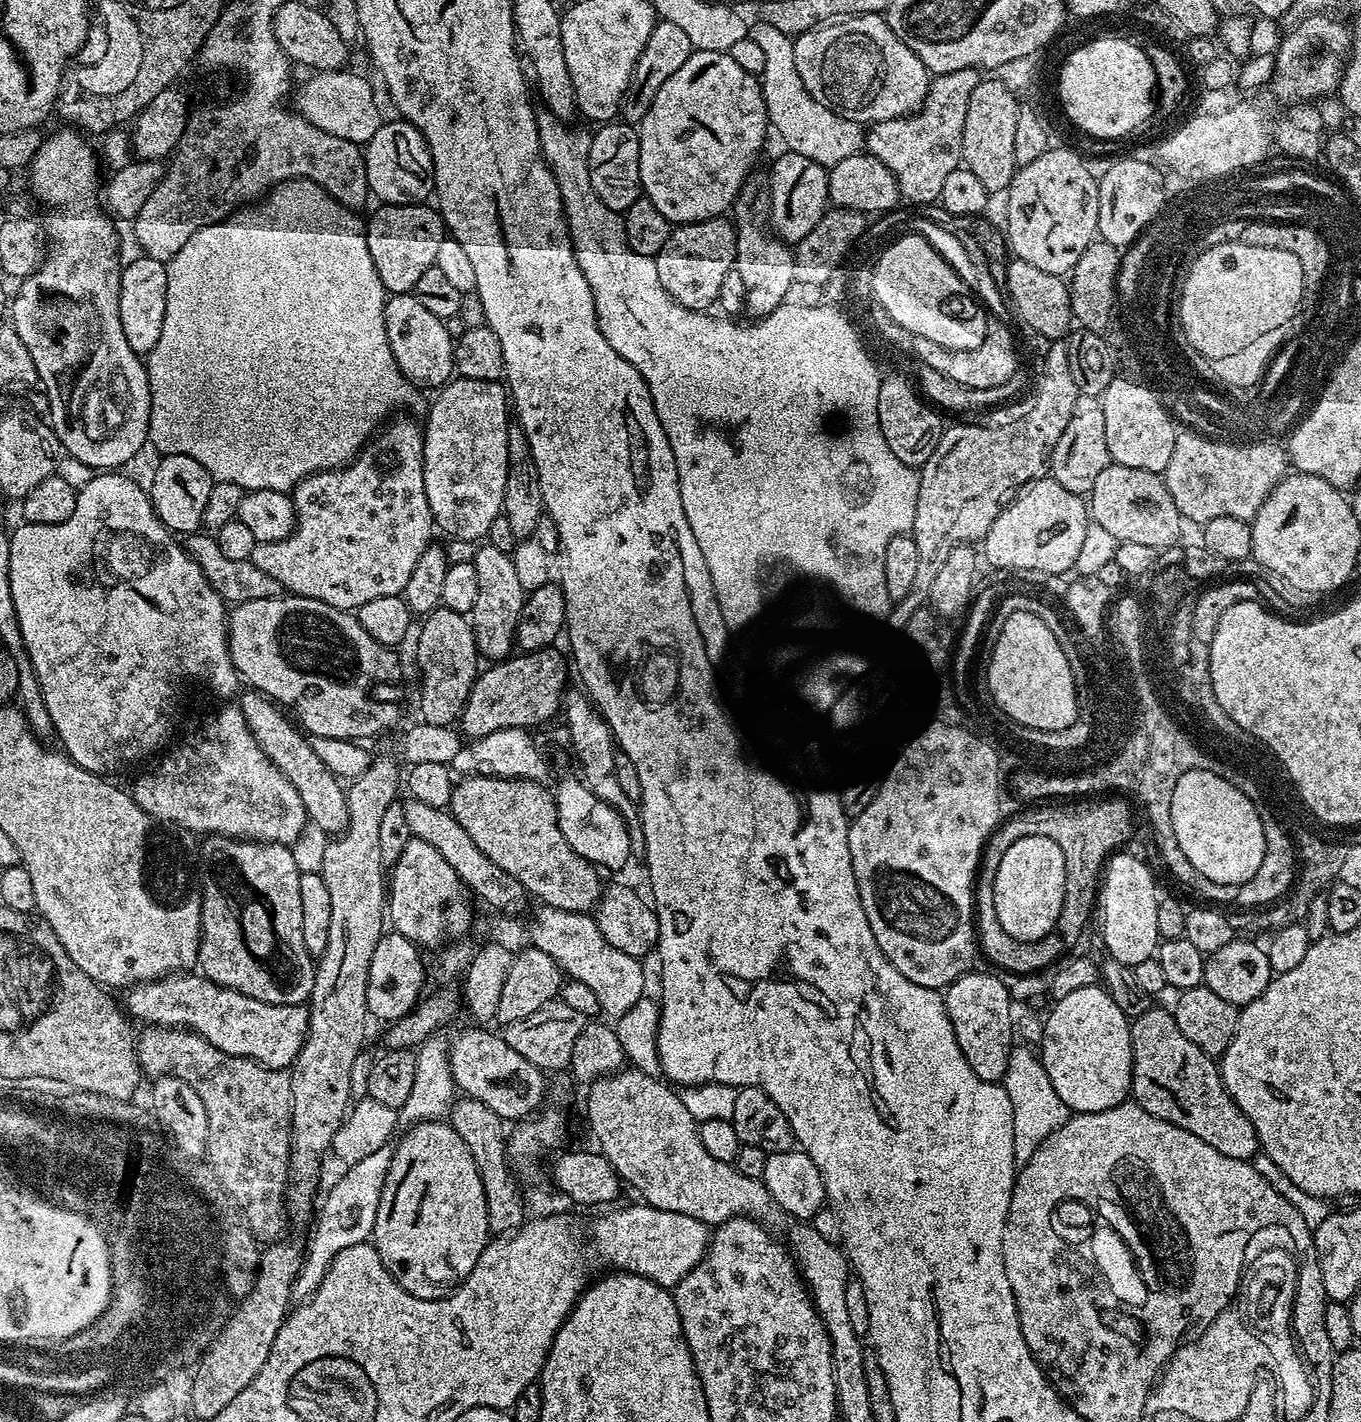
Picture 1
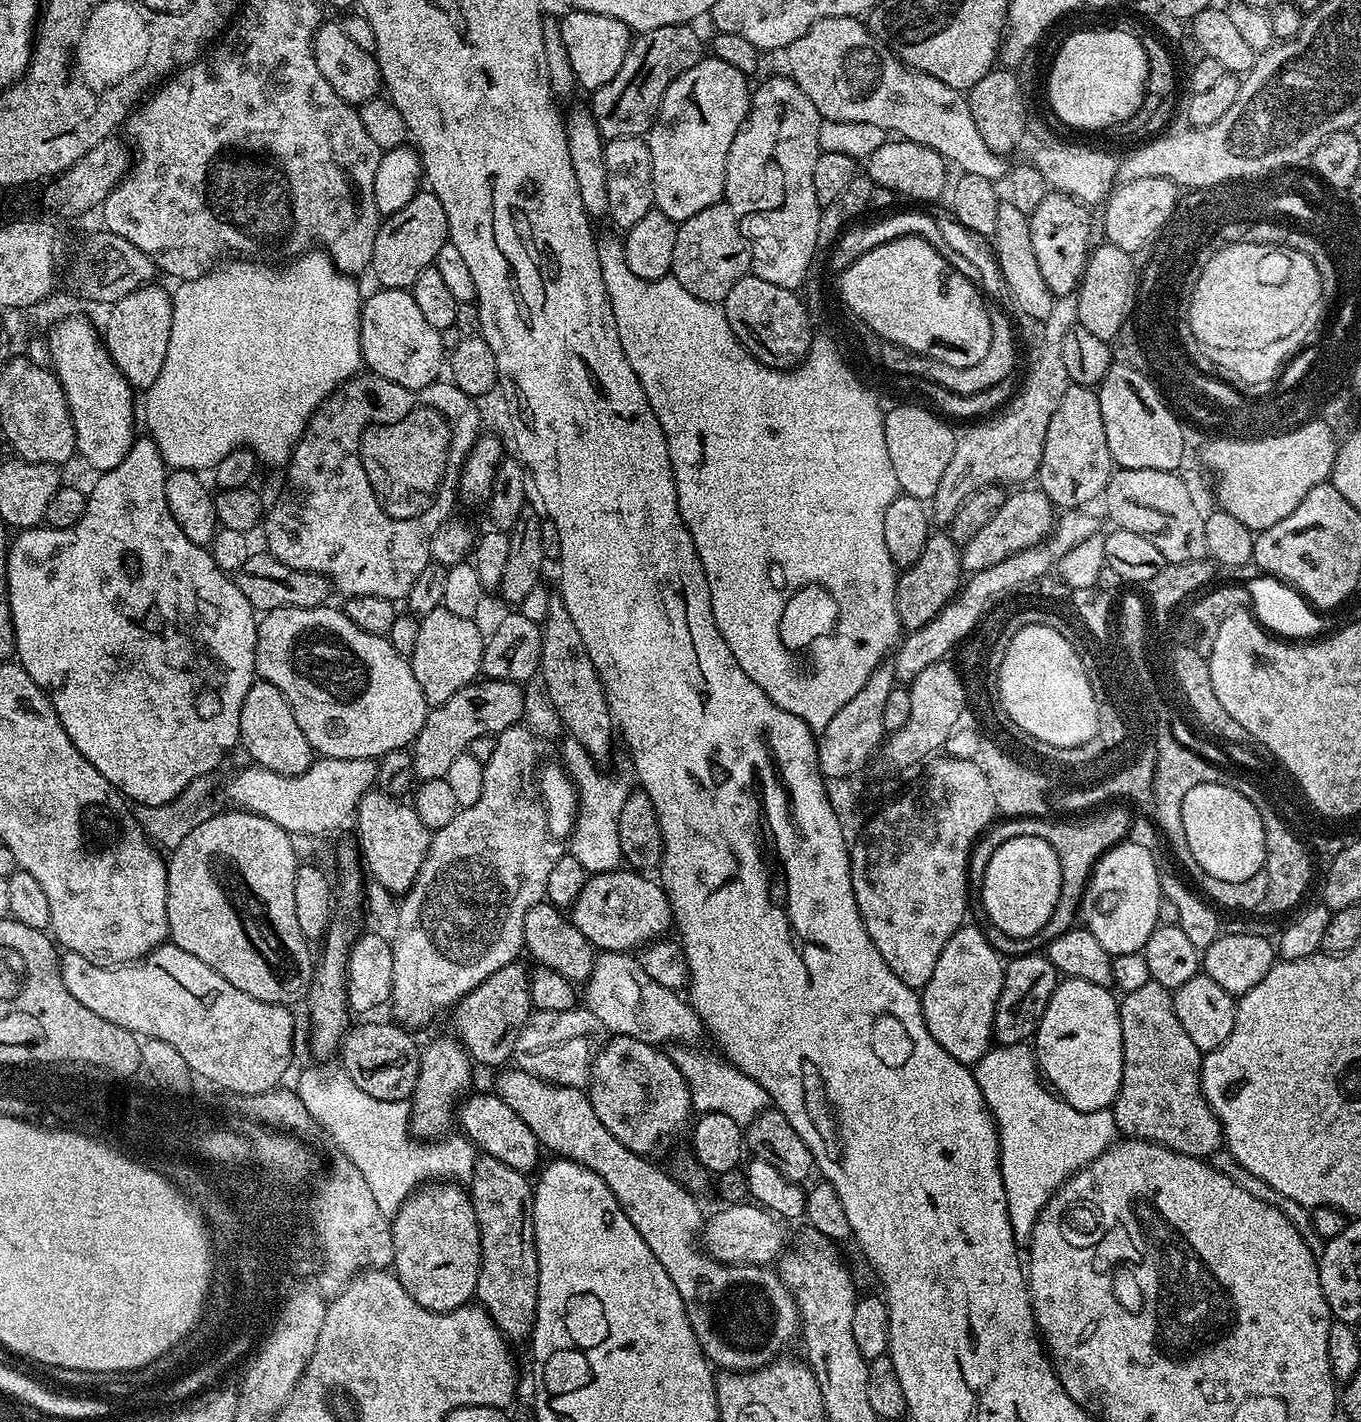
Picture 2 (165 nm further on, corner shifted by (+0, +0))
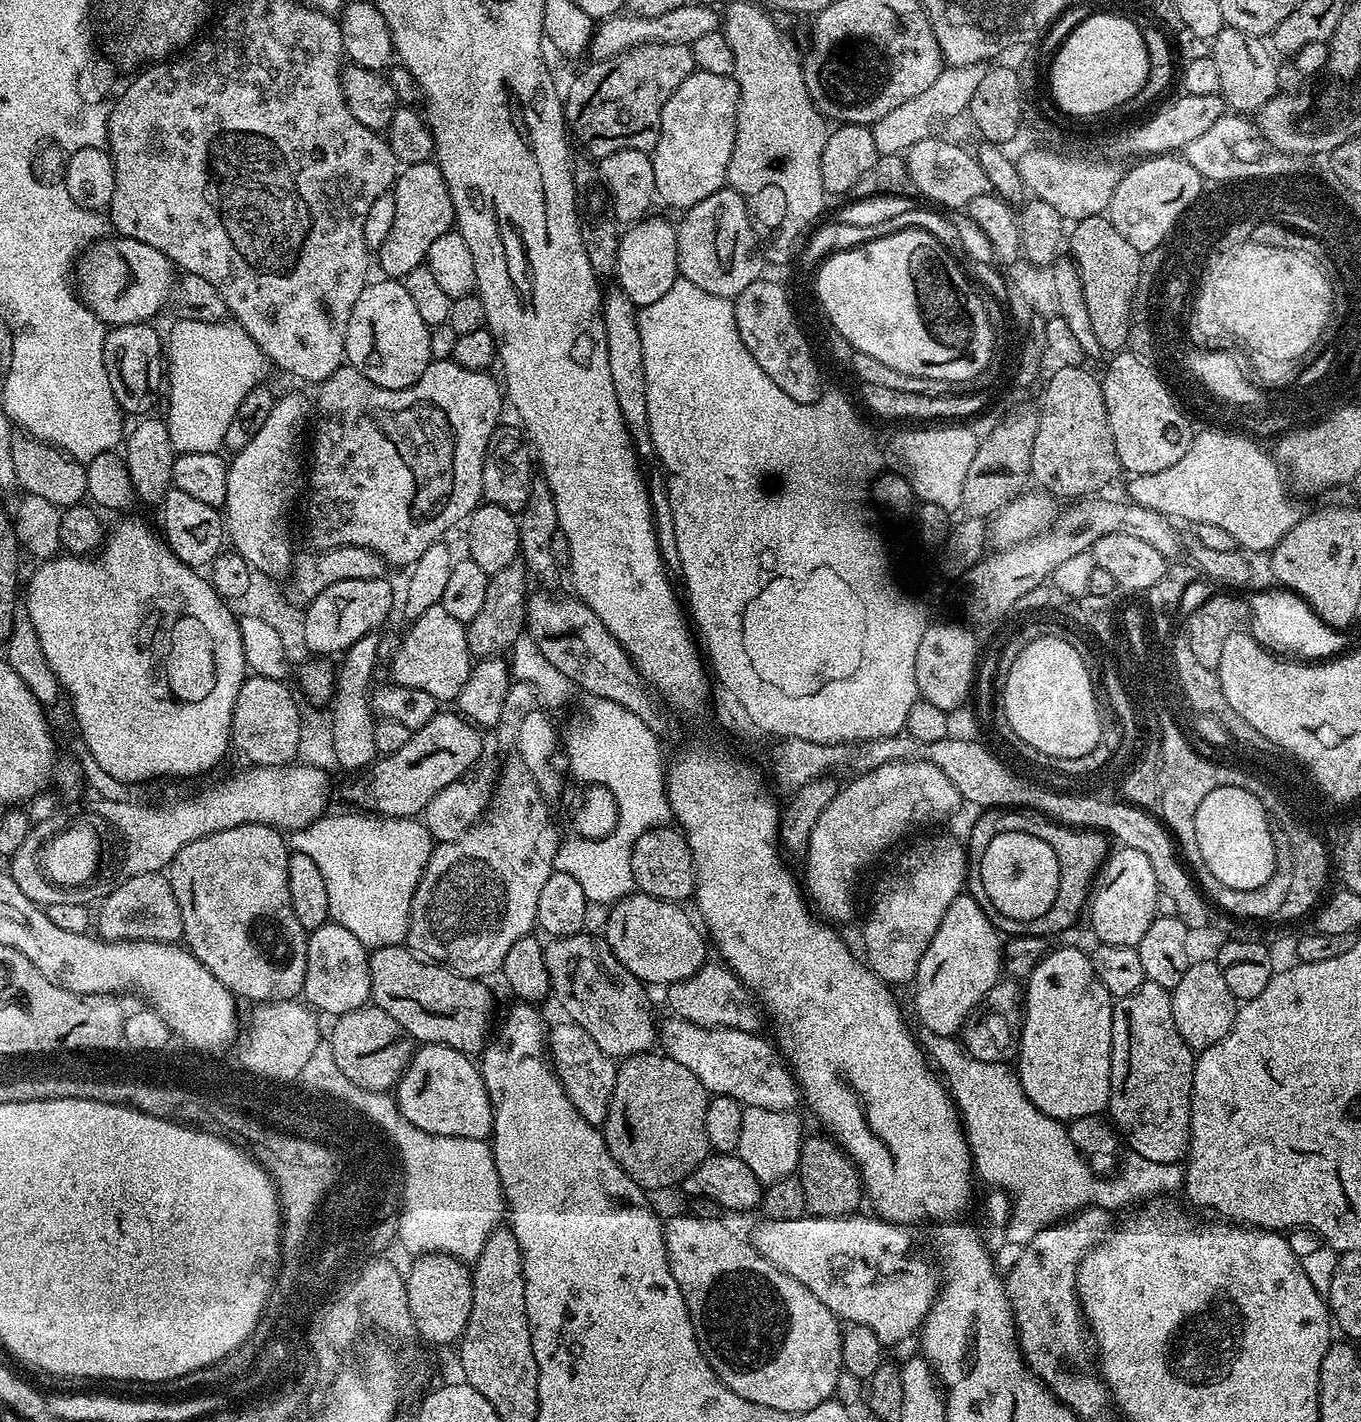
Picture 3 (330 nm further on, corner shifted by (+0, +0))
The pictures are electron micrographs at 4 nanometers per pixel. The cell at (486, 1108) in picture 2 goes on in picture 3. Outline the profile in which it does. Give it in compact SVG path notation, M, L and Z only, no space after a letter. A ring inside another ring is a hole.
M426 1044L412 1053L394 1089L400 1112L418 1130L435 1136L488 1140L492 1134L492 1103L477 1061L445 1044Z

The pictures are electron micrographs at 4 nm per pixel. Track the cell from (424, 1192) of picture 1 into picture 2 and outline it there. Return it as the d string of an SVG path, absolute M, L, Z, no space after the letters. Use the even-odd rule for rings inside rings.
M429 1182L417 1188L390 1220L394 1244L394 1258L391 1267L394 1269L394 1275L402 1282L406 1294L410 1294L410 1298L414 1298L414 1302L418 1302L418 1306L422 1306L431 1312L453 1312L455 1308L465 1307L476 1295L476 1287L480 1277L480 1231L478 1230L478 1222L474 1214L471 1195L465 1189L463 1192L460 1188L463 1187L456 1182Z

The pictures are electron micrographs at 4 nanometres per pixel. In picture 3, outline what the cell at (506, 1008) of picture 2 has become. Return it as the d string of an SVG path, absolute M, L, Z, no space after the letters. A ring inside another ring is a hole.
M399 944L371 949L368 961L371 1003L386 1010L413 1041L421 1045L445 1044L469 1054L483 1052L493 1027L492 992L483 979L460 976L451 968L433 964L417 956L411 948Z

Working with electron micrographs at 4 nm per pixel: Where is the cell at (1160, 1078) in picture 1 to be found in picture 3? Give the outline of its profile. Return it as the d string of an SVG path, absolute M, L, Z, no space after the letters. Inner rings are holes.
M1145 980L1134 994L1126 994L1119 997L1112 1005L1112 1061L1110 1062L1110 1094L1108 1095L1107 1115L1112 1115L1111 1123L1115 1131L1122 1137L1123 1143L1129 1144L1131 1151L1142 1158L1150 1158L1150 1162L1162 1162L1163 1164L1179 1164L1187 1157L1188 1143L1190 1142L1190 1110L1192 1109L1192 1079L1194 1078L1194 1066L1196 1056L1194 1049L1186 1046L1182 1034L1178 1034L1178 1026L1174 1026L1174 1014L1172 1013L1171 991L1154 982Z

